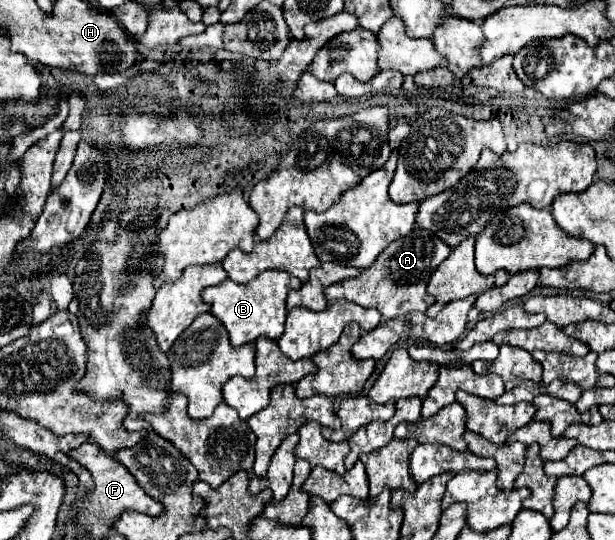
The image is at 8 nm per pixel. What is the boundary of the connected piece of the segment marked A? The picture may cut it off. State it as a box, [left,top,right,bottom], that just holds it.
[324,226,452,318]

